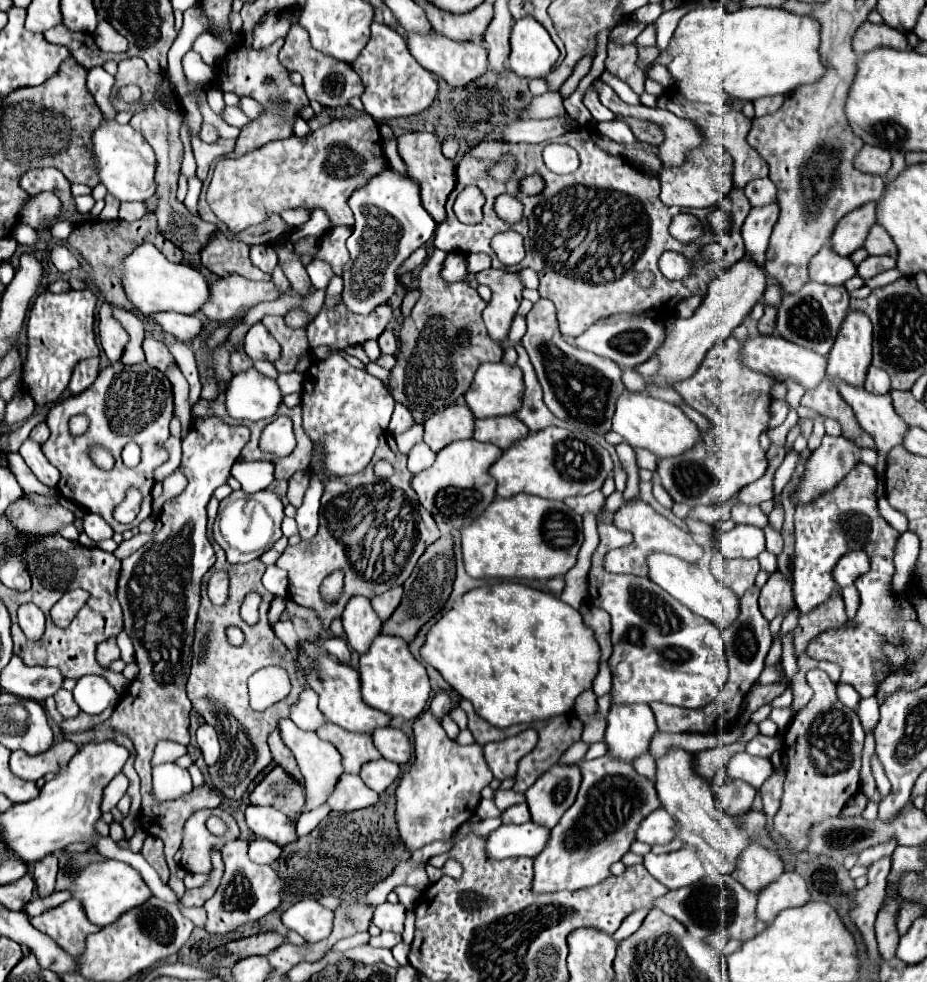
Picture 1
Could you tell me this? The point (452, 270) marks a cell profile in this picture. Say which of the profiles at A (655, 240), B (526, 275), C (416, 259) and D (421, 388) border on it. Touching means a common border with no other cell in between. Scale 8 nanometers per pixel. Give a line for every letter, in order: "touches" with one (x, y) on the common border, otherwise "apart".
A: touches (457, 252)
B: apart
C: apart
D: touches (442, 277)

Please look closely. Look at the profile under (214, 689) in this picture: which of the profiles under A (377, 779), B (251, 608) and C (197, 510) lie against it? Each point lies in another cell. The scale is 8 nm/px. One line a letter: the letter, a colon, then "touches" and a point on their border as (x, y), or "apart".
A: apart
B: touches (258, 608)
C: touches (197, 618)

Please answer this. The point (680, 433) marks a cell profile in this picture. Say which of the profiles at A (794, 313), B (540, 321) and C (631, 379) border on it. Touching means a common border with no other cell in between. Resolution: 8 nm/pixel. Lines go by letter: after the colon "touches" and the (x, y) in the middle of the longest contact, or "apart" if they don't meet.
A: apart
B: touches (615, 408)
C: touches (633, 390)

